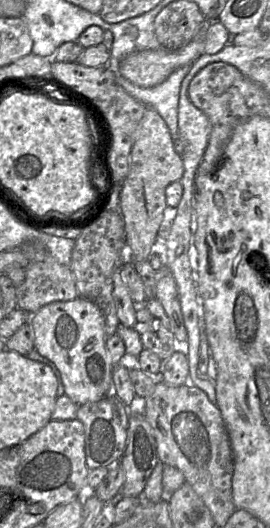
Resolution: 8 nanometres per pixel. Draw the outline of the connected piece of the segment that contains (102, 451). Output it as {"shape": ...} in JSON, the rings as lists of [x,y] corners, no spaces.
{"shape":[[[63,394],[56,399],[52,420],[73,420],[82,422],[85,431],[85,460],[89,470],[102,466],[110,467],[120,461],[126,447],[129,413],[127,405],[114,394],[108,394],[99,401],[77,404]]]}

